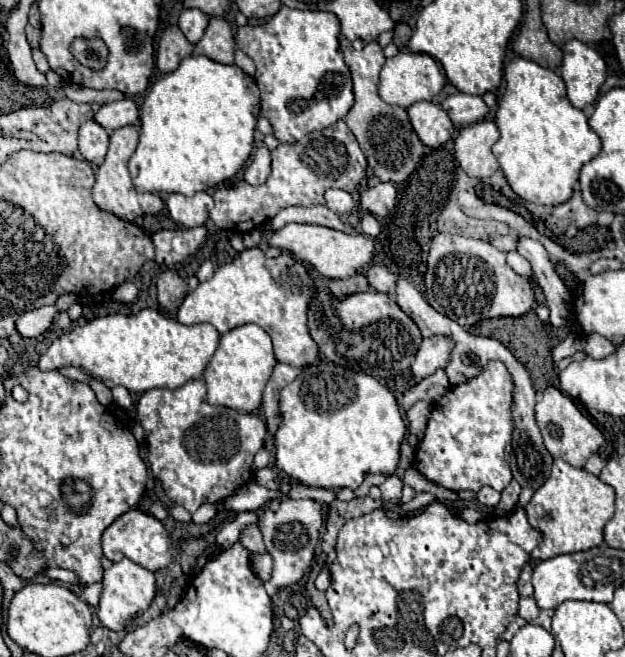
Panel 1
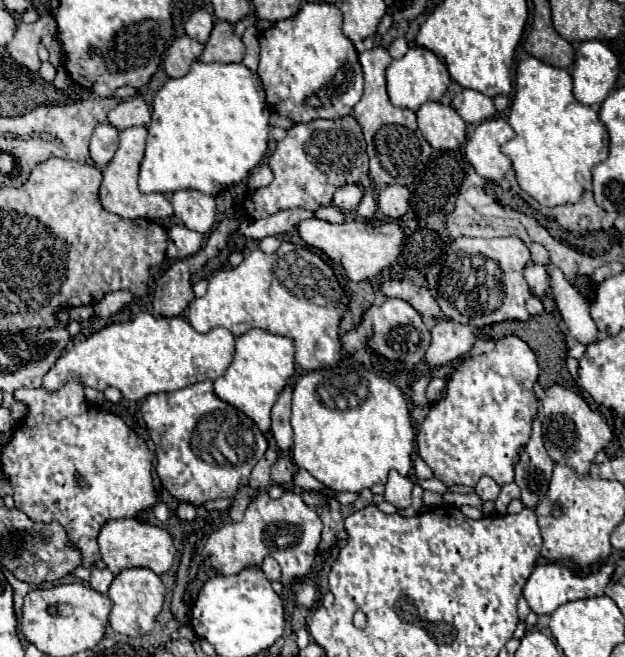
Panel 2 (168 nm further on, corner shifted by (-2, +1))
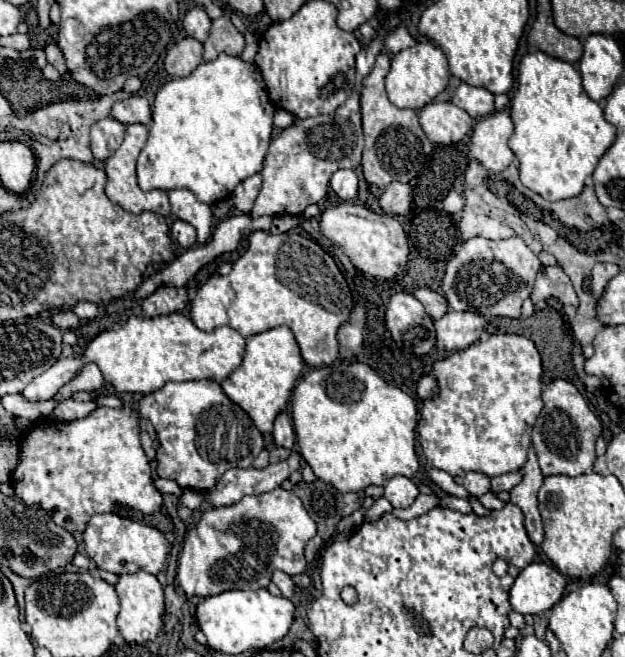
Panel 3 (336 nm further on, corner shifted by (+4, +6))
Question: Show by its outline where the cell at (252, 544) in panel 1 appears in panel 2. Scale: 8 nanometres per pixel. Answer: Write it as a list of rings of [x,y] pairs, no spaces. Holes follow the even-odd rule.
[[[264,559],[262,571],[264,571],[264,575],[266,575],[270,581],[280,581],[282,571],[280,571],[280,565],[278,565],[274,559]]]

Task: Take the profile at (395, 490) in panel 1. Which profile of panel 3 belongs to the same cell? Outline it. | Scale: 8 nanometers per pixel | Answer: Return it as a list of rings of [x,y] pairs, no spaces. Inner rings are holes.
[[[392,476],[384,486],[384,498],[394,508],[408,508],[418,494],[418,486],[406,476]]]

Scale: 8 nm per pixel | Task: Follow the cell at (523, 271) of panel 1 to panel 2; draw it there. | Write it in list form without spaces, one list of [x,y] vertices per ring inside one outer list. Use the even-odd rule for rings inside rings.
[[[532,263],[532,265],[528,265],[528,271],[524,273],[524,277],[528,279],[528,285],[536,297],[542,297],[550,291],[550,277],[548,277],[546,267]]]

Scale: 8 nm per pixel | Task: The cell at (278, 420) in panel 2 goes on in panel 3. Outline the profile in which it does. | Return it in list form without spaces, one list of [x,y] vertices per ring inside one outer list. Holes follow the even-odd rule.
[[[280,412],[276,422],[274,422],[274,430],[272,430],[272,436],[274,436],[274,442],[276,446],[282,446],[282,448],[294,448],[294,442],[296,442],[296,436],[294,436],[294,428],[292,428],[292,418],[288,412]]]

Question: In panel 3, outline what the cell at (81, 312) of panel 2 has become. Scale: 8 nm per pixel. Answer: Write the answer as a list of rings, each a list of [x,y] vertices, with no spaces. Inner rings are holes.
[[[66,310],[66,312],[56,312],[54,316],[52,316],[52,322],[58,326],[58,328],[62,328],[62,330],[74,330],[76,326],[78,326],[78,316],[72,312],[72,310]]]

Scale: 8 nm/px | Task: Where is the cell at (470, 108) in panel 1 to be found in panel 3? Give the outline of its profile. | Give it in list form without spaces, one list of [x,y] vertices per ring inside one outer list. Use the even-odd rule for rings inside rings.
[[[462,82],[452,96],[452,104],[466,110],[472,118],[480,120],[494,112],[494,94],[484,88],[476,88]]]

